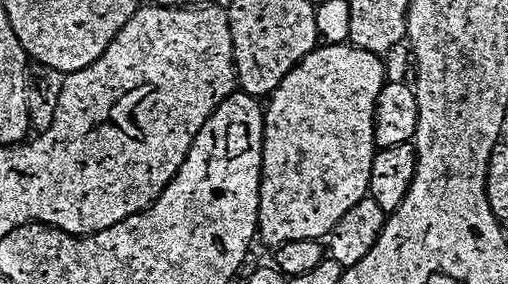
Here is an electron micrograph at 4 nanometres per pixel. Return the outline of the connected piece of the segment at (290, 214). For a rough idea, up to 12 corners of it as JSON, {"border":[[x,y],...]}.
{"border":[[321,43],[267,97],[258,236],[368,195],[377,53]]}

